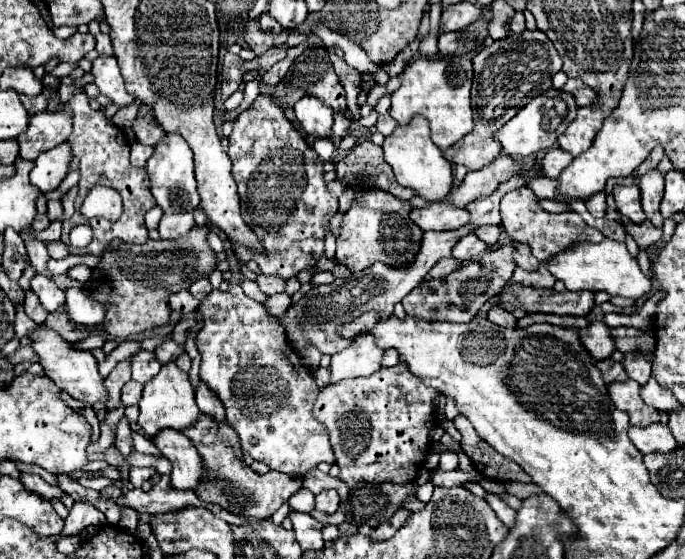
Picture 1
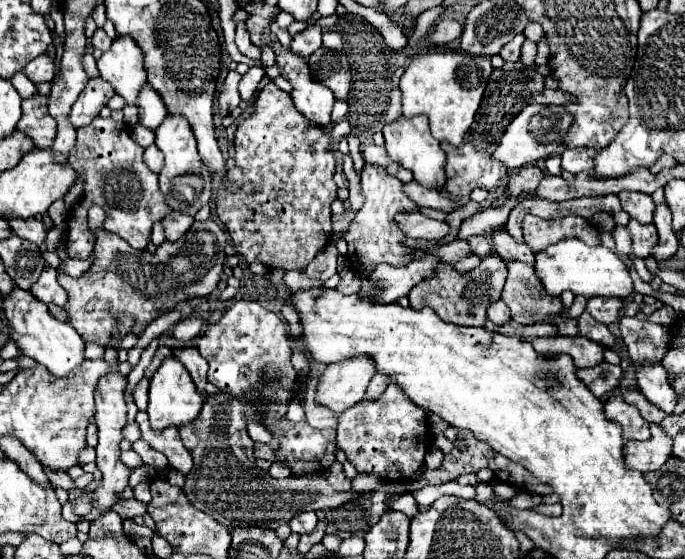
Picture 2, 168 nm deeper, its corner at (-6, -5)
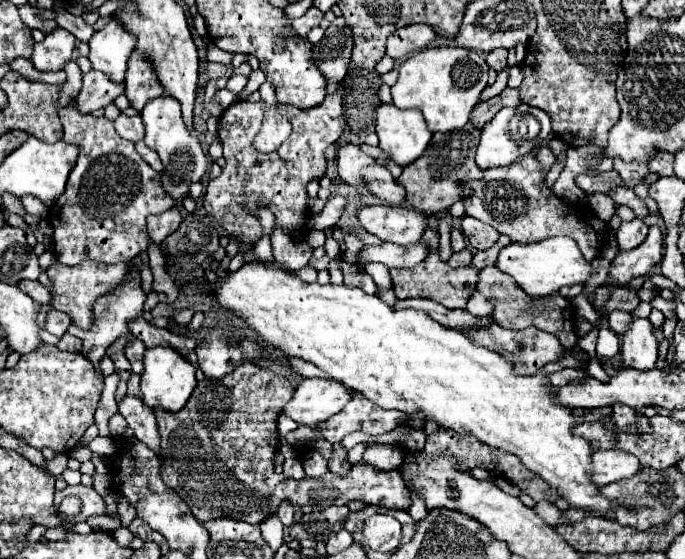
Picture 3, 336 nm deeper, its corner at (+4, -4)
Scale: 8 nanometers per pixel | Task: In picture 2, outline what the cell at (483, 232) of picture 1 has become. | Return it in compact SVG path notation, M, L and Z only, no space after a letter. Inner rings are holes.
M472 236L468 238L468 244L472 246L472 254L478 254L478 256L488 256L492 250L492 242L488 236Z

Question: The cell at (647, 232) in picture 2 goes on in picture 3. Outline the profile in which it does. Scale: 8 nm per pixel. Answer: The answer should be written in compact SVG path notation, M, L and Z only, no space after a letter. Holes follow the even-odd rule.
M632 219L632 221L622 221L620 229L616 231L616 239L618 239L618 247L622 251L630 251L634 247L638 247L648 235L648 227L642 219Z

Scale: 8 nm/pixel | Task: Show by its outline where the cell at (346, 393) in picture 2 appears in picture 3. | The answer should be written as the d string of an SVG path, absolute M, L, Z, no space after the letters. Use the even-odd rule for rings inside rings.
M302 379L302 383L296 387L292 401L282 413L292 417L296 423L312 425L340 413L350 397L350 391L334 379Z

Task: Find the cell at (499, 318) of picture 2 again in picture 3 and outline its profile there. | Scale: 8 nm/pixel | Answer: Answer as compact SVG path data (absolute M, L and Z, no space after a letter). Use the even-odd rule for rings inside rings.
M478 291L470 297L470 301L468 301L468 307L466 307L472 315L476 315L476 317L482 317L482 315L492 315L492 311L494 311L494 305L490 305L490 301L486 299L486 297L482 297Z

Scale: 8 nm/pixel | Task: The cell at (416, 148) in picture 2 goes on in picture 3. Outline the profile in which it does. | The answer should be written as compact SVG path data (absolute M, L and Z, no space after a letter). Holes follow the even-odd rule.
M392 103L378 107L376 135L380 139L380 149L400 167L422 157L432 139L422 113L414 109L400 111Z

